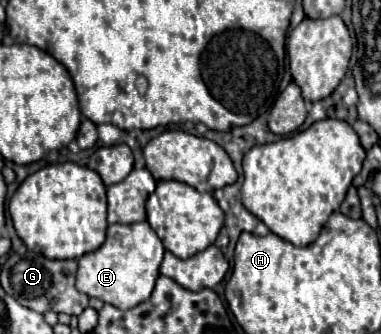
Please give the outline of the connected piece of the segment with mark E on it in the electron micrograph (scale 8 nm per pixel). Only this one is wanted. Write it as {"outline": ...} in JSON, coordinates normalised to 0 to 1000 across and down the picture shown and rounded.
{"outline":[[[388,665],[294,671],[283,677],[278,725],[257,749],[231,754],[205,778],[199,868],[294,910],[310,928],[341,928],[394,892],[409,832],[420,826],[415,802],[425,766],[430,737]]]}

